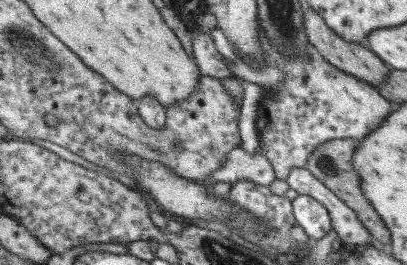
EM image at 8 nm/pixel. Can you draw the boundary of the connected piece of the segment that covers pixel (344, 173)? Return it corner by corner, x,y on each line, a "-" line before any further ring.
333,139
323,144
318,144
318,147
308,156
305,169
311,172
312,176
316,177
325,188
328,188
340,201
356,213
356,217
360,219
360,223
364,225
366,232
370,233
370,236
382,244
388,244
390,234
384,228
384,224
378,218
378,214
368,204
368,200
362,195
359,188
358,173
354,172
354,167
352,167
357,144
358,142
354,139

